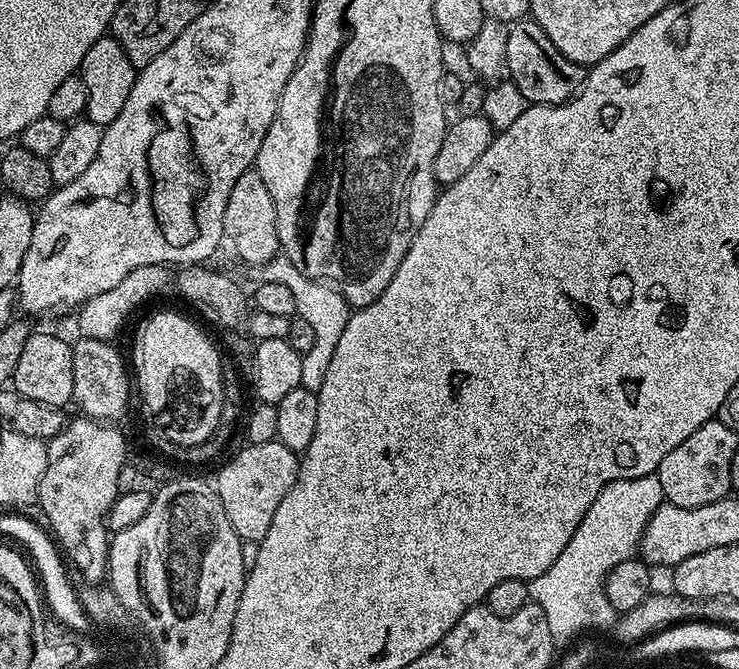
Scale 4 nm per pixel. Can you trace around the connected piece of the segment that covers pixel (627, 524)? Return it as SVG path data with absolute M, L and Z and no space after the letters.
M659 475L622 478L610 482L600 491L598 498L594 498L590 510L586 510L582 522L578 522L578 530L574 530L574 538L566 542L566 550L558 554L554 566L550 566L550 570L546 570L538 578L527 581L531 603L542 606L542 614L546 614L550 634L557 645L564 644L567 640L590 631L591 628L611 629L615 625L618 614L614 606L610 606L610 598L606 598L604 580L610 574L610 570L618 566L618 562L626 562L637 555L644 528L650 522L654 510L658 510L658 506L662 503L665 503L665 499Z

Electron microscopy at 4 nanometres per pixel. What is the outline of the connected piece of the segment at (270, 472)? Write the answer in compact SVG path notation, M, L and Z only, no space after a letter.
M278 439L261 444L243 445L241 452L236 452L220 468L214 479L216 497L222 502L222 510L226 510L226 518L230 518L230 526L234 526L236 535L244 542L259 542L270 530L270 521L278 511L282 498L290 494L290 486L294 486L296 475L300 469L297 453L290 451Z

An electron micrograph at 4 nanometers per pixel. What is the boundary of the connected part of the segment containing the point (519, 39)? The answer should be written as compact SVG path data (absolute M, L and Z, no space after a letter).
M531 18L515 21L509 27L506 62L511 83L522 90L529 104L563 104L580 91L586 75L585 69L562 55L558 46L546 38L542 26L538 26Z

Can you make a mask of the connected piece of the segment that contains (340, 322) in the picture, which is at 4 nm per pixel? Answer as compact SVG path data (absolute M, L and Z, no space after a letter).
M277 254L269 264L263 265L259 269L260 280L266 282L282 282L282 286L287 286L294 294L296 303L296 315L306 318L310 322L310 327L314 329L316 344L302 355L302 382L301 388L311 392L319 392L322 386L322 378L326 378L326 369L330 367L330 358L334 358L334 350L338 346L338 338L342 338L342 330L346 330L346 322L350 315L350 306L344 300L342 293L337 292L331 284L326 284L318 280L311 280L290 258L283 254Z

